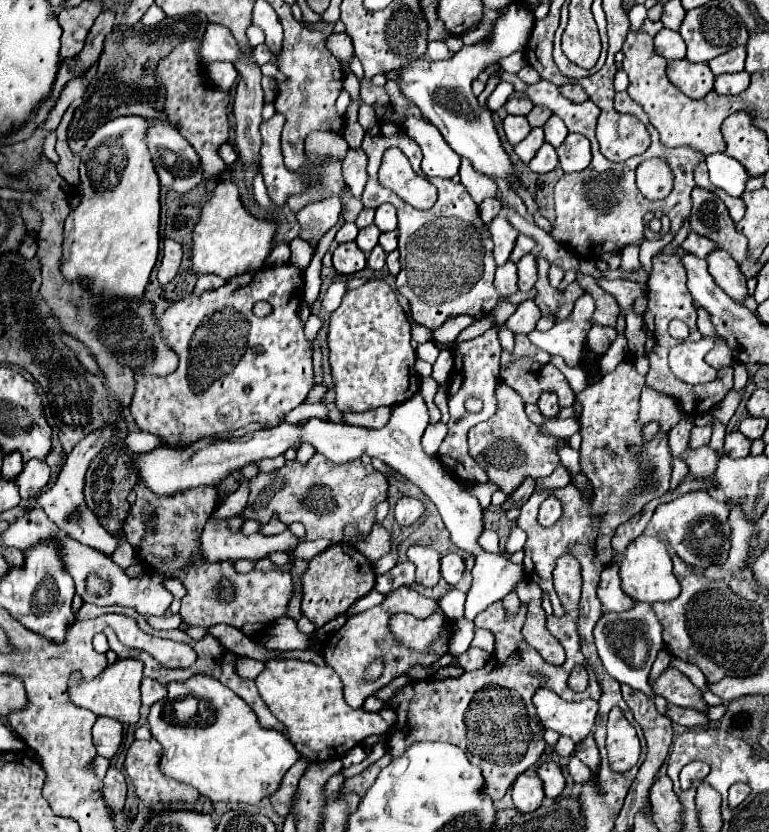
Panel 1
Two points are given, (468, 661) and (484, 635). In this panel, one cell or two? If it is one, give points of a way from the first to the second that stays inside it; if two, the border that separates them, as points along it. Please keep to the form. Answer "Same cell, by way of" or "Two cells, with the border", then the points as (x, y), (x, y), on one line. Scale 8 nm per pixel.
Two cells, with the border (471, 647), (477, 647), (481, 650), (484, 650), (485, 652), (490, 653)

